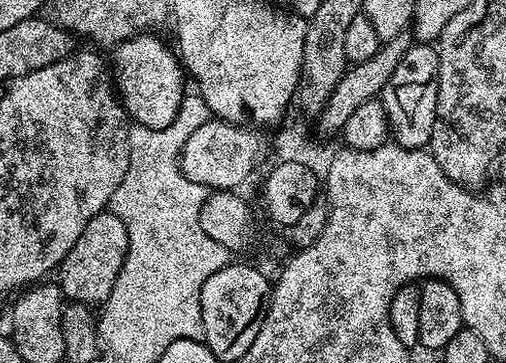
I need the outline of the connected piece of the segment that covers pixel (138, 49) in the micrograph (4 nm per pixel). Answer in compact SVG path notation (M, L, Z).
M140 34L115 45L113 49L113 83L123 110L135 124L146 128L169 126L177 118L185 95L185 69L176 49L172 45L170 48L161 37L155 35L159 34Z

